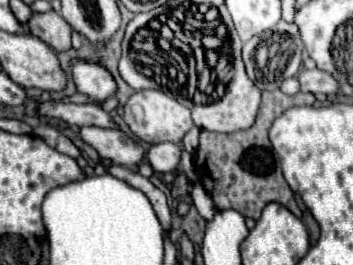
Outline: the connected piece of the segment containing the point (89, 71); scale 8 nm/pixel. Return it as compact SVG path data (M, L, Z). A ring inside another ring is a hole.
M72 58L70 68L72 68L72 82L76 86L76 92L94 100L94 104L100 106L106 98L116 94L118 86L110 70L100 62L86 62L80 58Z

